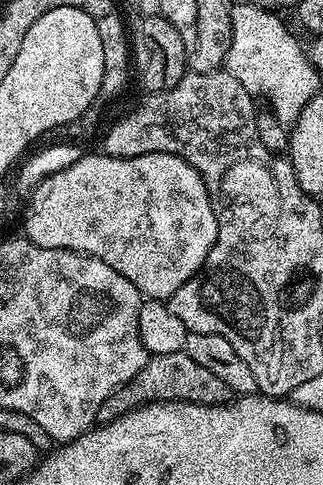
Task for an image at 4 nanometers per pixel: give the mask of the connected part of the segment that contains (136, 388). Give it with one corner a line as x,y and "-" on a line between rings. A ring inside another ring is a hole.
182,350
151,356
148,363
134,373
129,383
123,383
114,393
110,393
110,397
106,397
106,401
102,401
102,409
98,409
96,417
100,423
109,423
136,407
145,407
147,403
197,403
217,407
232,398
231,389
216,374
198,365

